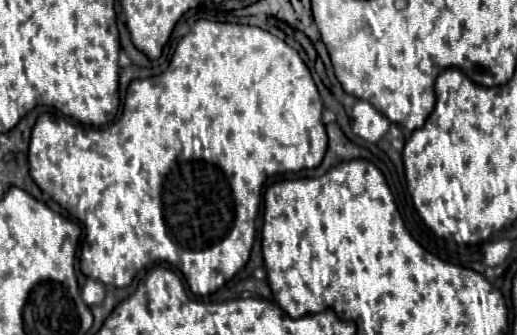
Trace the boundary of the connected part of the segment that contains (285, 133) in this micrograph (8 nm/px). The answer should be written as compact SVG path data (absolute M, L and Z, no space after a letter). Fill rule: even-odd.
M200 19L192 25L190 33L182 37L182 41L178 43L168 71L164 71L160 77L136 79L130 83L128 95L124 101L124 113L118 123L106 129L88 129L88 127L82 127L80 123L72 125L72 121L66 121L66 119L38 119L32 129L32 141L30 141L30 153L28 153L30 175L44 193L48 193L60 207L64 205L64 209L76 219L80 219L80 223L86 227L86 241L82 245L82 255L80 255L80 269L86 277L102 281L104 285L128 287L140 269L152 267L158 261L164 261L182 271L194 295L206 297L218 291L222 285L226 285L248 263L254 235L256 235L256 217L260 209L262 187L266 179L282 173L314 169L322 163L328 149L328 135L322 123L322 111L324 111L324 105L314 85L314 79L306 63L290 45L286 45L284 41L280 41L278 37L274 37L272 33L260 27L214 23L214 21Z

